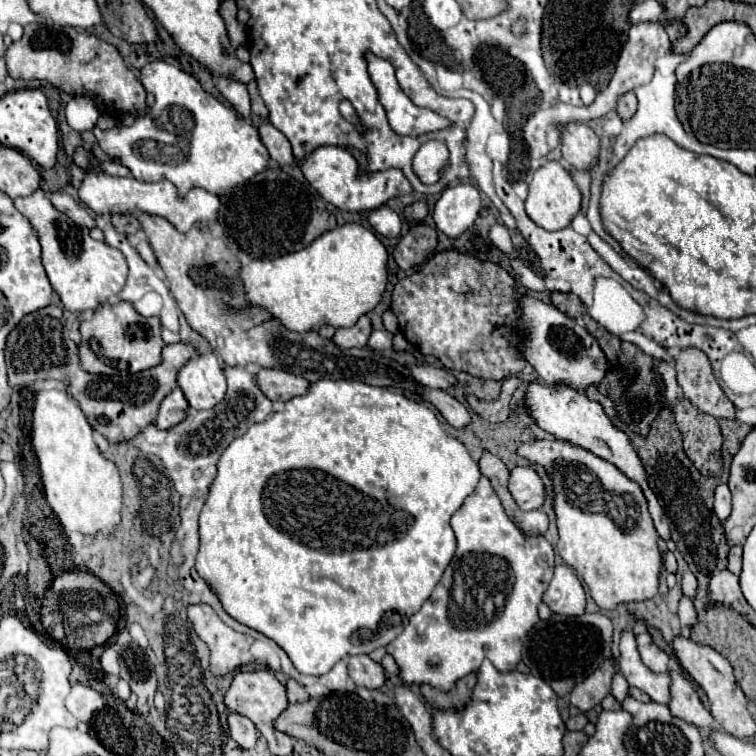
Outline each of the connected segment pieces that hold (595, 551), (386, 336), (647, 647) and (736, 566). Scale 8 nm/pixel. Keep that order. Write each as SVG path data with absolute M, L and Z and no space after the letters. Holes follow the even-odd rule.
M537 439L519 447L529 463L541 463L553 479L559 527L557 551L587 583L591 597L603 609L619 603L645 601L657 595L661 575L659 535L647 511L645 495L613 463L565 441ZM583 509L601 509L599 513Z
M373 331L371 337L369 337L369 345L377 351L387 351L393 347L393 333L389 331Z
M641 633L637 635L637 649L639 649L639 655L643 659L643 663L655 671L655 673L667 673L667 663L669 663L669 657L667 653L663 653L651 639L649 633Z
M733 545L729 551L729 565L727 569L735 575L741 573L741 545Z

